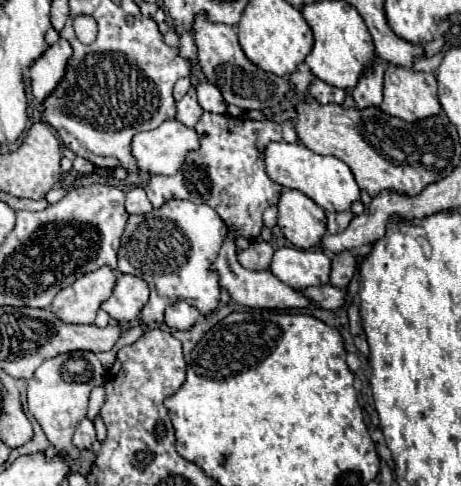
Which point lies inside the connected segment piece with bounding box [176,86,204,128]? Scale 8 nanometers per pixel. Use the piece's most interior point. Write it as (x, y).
(189, 110)

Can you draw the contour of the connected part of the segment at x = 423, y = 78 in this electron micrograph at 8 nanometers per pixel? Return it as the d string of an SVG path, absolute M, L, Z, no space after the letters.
M388 66L384 72L384 100L380 104L380 110L390 116L402 118L404 122L416 122L430 116L438 116L442 112L442 106L438 102L436 76L430 72L416 72L410 68Z

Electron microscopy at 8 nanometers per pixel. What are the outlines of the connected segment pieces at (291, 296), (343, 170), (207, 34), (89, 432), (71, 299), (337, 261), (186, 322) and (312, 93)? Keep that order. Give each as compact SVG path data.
M230 232L226 238L224 238L224 244L222 244L222 250L220 250L220 256L218 256L218 262L214 262L214 270L218 270L220 274L220 286L224 286L232 300L242 304L242 306L248 306L248 308L268 308L268 310L290 310L290 308L310 308L312 302L310 298L306 298L302 292L296 292L294 288L286 286L284 282L280 282L270 270L246 270L238 264L236 260L236 236Z
M274 142L274 144L266 146L264 162L266 162L266 172L274 182L306 194L326 212L346 212L346 210L350 210L350 206L354 202L360 200L360 190L358 190L358 184L354 180L350 166L346 166L342 160L338 160L334 156L314 154L312 150L308 150L302 144Z
M200 14L194 20L194 38L196 38L196 46L198 46L200 68L206 76L206 80L220 88L220 92L228 104L234 104L246 112L248 110L274 110L286 98L286 94L290 90L288 80L254 66L242 52L242 48L238 44L238 36L232 26L218 26L218 24L206 22L206 16Z
M82 418L74 430L74 436L72 436L72 444L76 448L90 448L92 442L96 440L96 432L94 432L94 424L92 420L88 418Z
M102 266L94 272L80 276L72 286L62 288L54 302L52 312L64 322L94 324L100 304L110 298L118 280L118 270Z
M344 250L332 258L330 284L336 288L346 288L354 276L354 272L356 272L356 256L352 252Z
M178 300L166 308L164 322L172 330L190 330L194 326L194 322L198 320L198 316L200 316L198 310L194 310L188 302Z
M312 80L308 86L308 98L320 104L342 104L346 98L346 90L338 90L334 86L326 86L322 80Z

